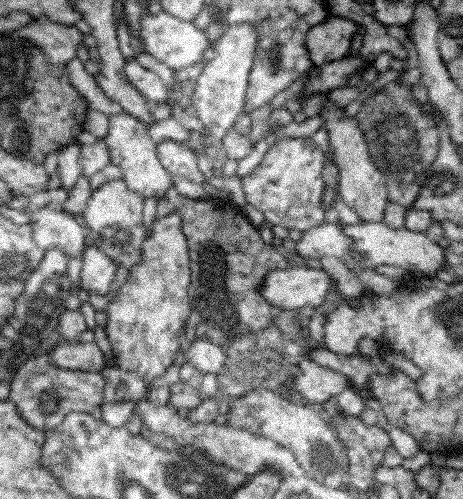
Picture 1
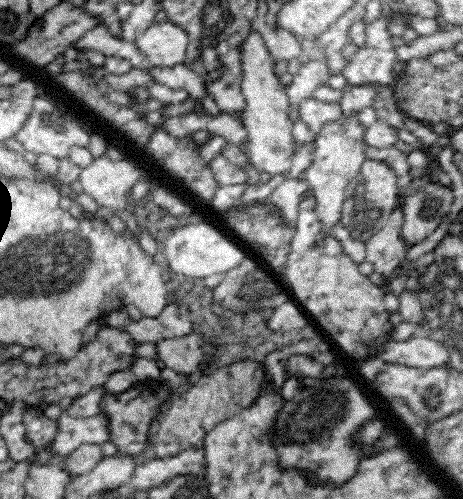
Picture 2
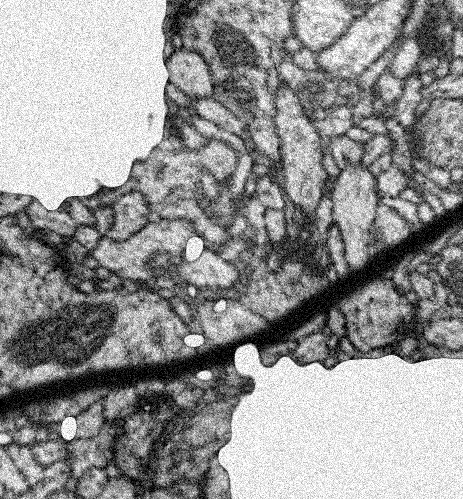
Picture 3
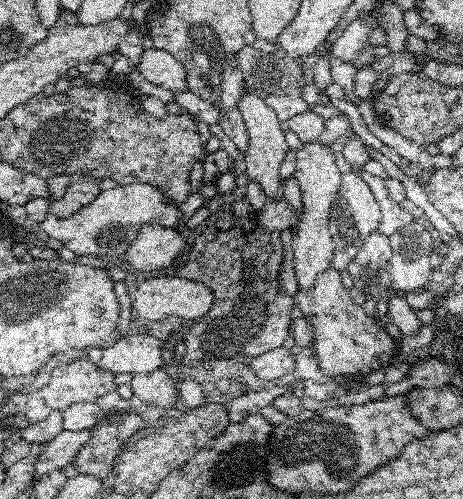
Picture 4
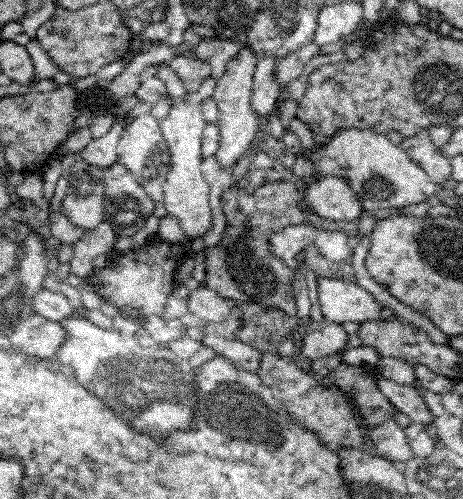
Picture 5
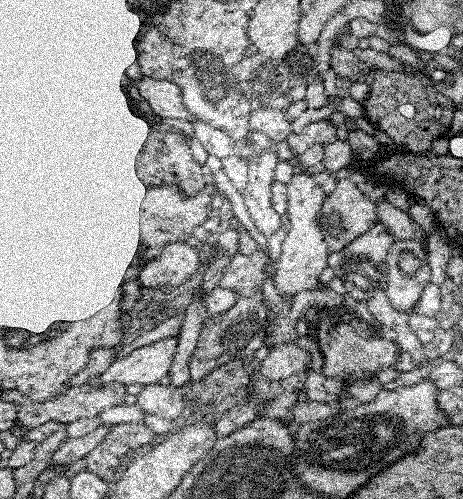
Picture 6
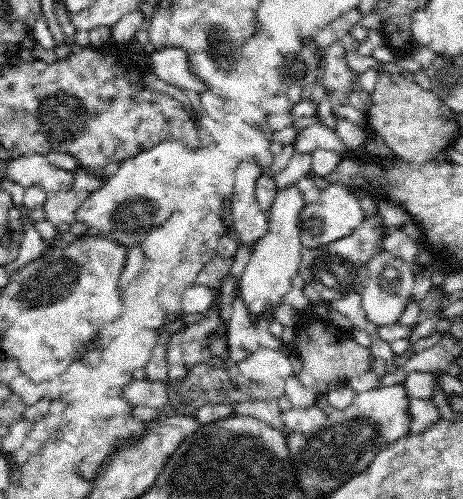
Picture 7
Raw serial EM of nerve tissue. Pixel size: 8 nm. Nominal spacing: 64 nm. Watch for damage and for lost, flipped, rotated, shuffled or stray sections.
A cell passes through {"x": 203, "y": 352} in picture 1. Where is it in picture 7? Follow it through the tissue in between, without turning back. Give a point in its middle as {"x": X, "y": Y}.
{"x": 265, "y": 366}

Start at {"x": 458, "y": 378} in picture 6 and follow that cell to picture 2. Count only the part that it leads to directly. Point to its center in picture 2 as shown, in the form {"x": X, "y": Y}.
{"x": 422, "y": 353}

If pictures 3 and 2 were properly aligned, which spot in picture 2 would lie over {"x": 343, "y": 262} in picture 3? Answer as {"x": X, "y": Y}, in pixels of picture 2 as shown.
{"x": 311, "y": 218}

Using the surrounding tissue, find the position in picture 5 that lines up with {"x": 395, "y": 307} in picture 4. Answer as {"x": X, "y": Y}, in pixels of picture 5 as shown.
{"x": 100, "y": 237}

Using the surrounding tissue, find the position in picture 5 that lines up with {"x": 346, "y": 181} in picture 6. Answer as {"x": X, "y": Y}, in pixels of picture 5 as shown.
{"x": 144, "y": 115}

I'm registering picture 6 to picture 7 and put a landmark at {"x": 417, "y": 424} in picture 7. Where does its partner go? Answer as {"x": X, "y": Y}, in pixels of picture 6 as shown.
{"x": 459, "y": 416}

